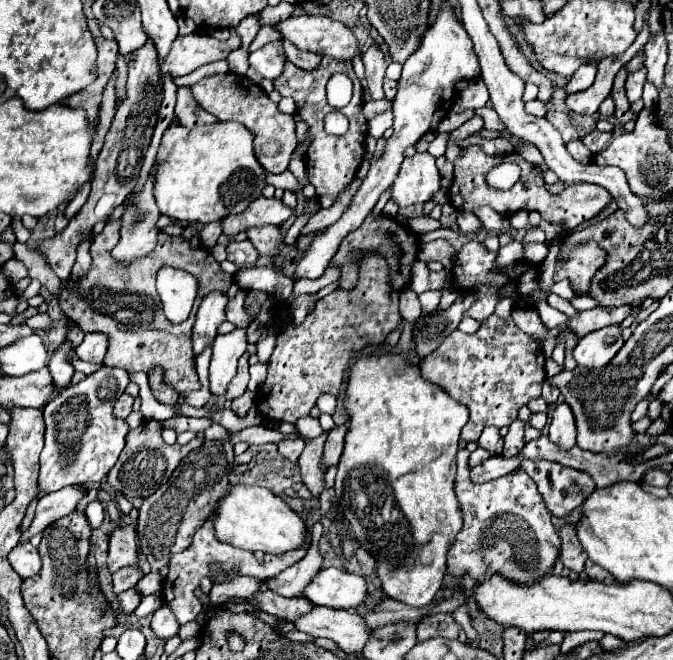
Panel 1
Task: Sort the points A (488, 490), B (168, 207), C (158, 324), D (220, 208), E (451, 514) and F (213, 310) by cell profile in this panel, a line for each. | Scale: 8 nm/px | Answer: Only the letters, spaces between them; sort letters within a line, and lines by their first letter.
A
B D
C
E
F

